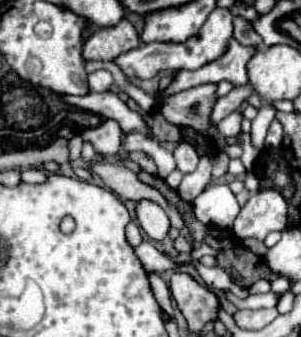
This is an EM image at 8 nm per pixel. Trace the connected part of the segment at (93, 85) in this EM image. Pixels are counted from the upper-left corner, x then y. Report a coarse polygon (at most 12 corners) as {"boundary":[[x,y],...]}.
{"boundary":[[98,69],[88,75],[90,91],[108,91],[112,73]]}

